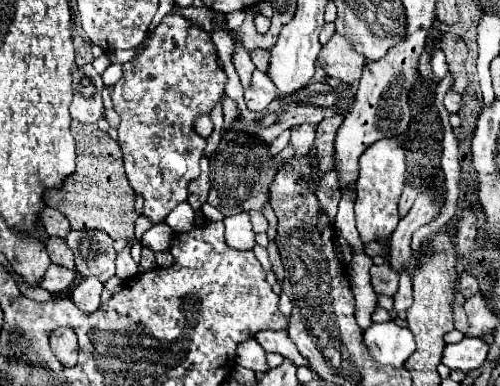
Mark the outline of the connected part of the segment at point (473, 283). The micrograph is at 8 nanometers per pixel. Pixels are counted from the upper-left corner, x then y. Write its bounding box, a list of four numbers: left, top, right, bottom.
[459,272,479,299]

